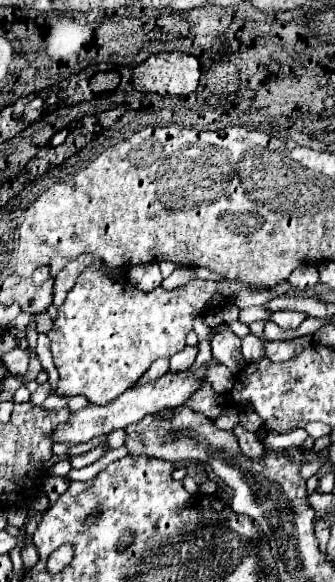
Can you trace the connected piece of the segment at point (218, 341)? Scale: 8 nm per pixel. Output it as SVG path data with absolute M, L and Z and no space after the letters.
M221 324L219 332L213 336L211 340L211 348L213 348L213 358L217 358L221 364L225 364L233 374L239 374L247 362L241 354L241 340L231 332L229 326Z

